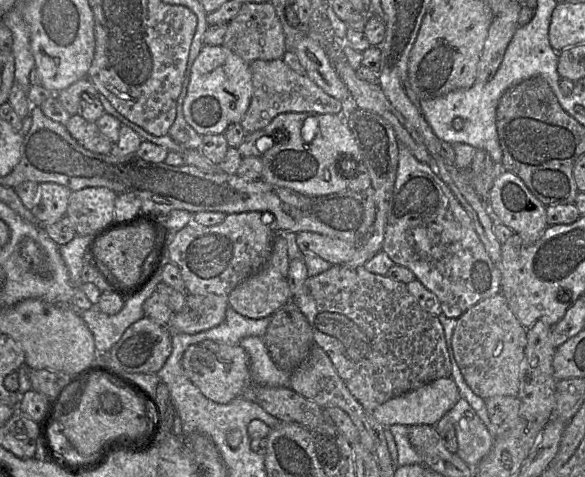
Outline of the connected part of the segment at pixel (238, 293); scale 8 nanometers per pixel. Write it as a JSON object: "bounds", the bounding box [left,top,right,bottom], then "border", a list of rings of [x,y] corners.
{"bounds":[228,233,291,319],"border":[[[276,233],[268,260],[258,272],[249,276],[230,292],[228,295],[229,306],[242,316],[252,319],[272,316],[291,299],[288,286],[289,261],[288,246],[284,234]]]}

